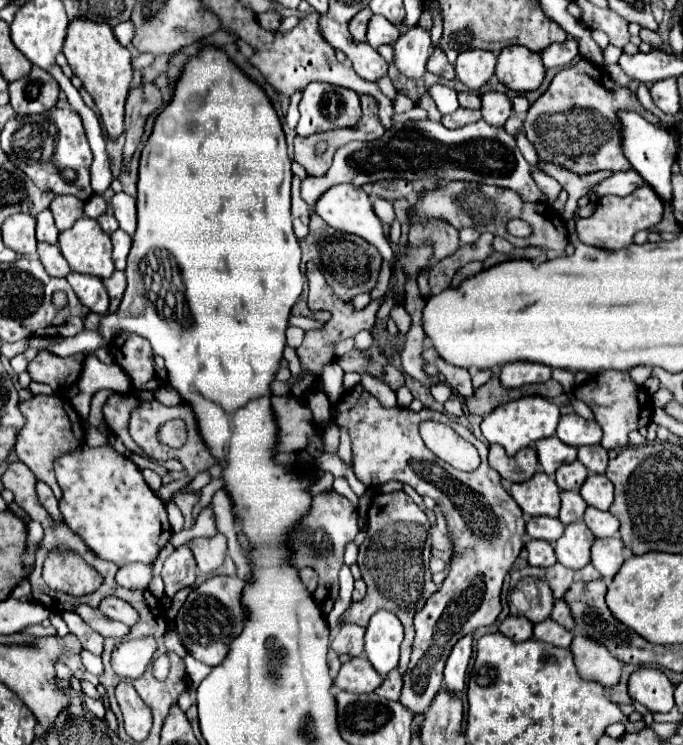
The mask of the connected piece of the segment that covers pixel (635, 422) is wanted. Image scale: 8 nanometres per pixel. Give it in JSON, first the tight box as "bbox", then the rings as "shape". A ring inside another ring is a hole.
{"bbox":[572,370,652,450],"shape":[[[606,370],[600,376],[590,378],[588,382],[576,386],[572,390],[572,396],[582,400],[584,404],[588,404],[588,408],[592,410],[596,422],[600,424],[604,436],[602,436],[602,446],[606,450],[614,450],[614,448],[626,448],[628,446],[628,434],[632,430],[640,428],[640,418],[642,418],[642,426],[646,426],[650,422],[650,410],[652,410],[652,398],[646,394],[646,390],[638,384],[634,384],[628,376],[628,372],[616,372],[616,370]]]}

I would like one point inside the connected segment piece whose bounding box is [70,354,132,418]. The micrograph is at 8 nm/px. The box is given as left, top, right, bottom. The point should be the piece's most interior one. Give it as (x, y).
(96, 375)

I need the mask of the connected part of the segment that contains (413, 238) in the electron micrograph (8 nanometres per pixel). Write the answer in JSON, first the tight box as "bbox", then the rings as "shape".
{"bbox":[408,222,460,264],"shape":[[[414,222],[410,226],[410,236],[408,236],[408,242],[410,246],[418,248],[418,246],[424,246],[424,244],[430,244],[432,246],[432,258],[430,258],[430,264],[436,264],[448,256],[452,256],[458,248],[460,248],[460,238],[458,238],[458,232],[446,224],[446,222]]]}

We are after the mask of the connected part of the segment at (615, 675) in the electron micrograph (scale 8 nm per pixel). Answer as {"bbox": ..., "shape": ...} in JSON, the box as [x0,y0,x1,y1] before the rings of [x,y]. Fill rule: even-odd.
{"bbox":[570,636,622,686],"shape":[[[574,636],[570,650],[582,678],[594,680],[602,686],[614,686],[620,682],[622,662],[616,660],[608,652],[608,648],[604,648],[596,640],[586,636]]]}

